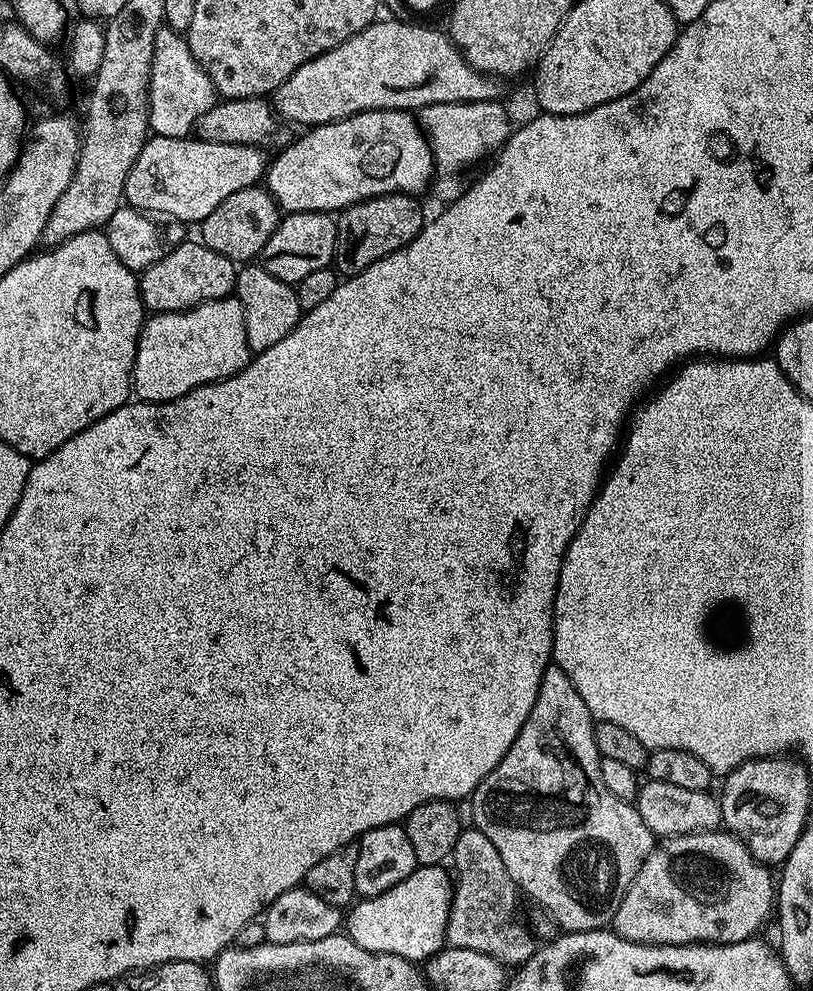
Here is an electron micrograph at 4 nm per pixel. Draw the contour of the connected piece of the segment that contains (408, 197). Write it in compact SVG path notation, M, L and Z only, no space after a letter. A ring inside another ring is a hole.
M391 192L389 196L372 196L361 204L351 204L343 209L336 220L336 259L334 267L341 277L357 276L366 266L402 250L412 239L424 229L426 215L420 209L420 204L415 195L403 192Z

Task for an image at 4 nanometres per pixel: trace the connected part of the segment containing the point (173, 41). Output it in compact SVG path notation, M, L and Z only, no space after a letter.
M161 26L153 46L152 69L148 79L149 129L157 136L187 137L193 131L193 121L199 122L218 103L218 93L206 70L202 70L199 62L193 58L188 41L181 33Z

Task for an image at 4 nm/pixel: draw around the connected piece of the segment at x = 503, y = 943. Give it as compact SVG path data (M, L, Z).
M475 826L461 831L450 857L454 873L452 905L448 915L447 943L453 948L478 950L478 954L490 954L505 966L522 966L536 953L537 937L520 917L521 893L510 878L494 842Z

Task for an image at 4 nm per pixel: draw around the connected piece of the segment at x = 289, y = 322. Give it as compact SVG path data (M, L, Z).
M252 262L241 267L236 274L235 299L240 301L246 318L246 342L253 353L270 350L277 342L282 342L301 318L300 303L293 285L274 278L259 263Z

